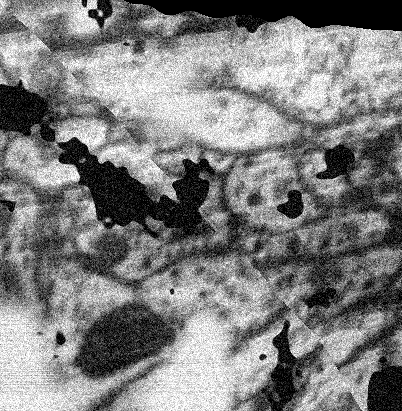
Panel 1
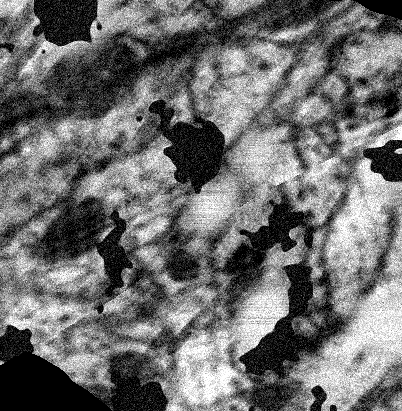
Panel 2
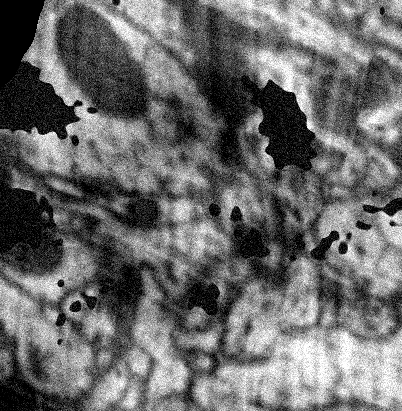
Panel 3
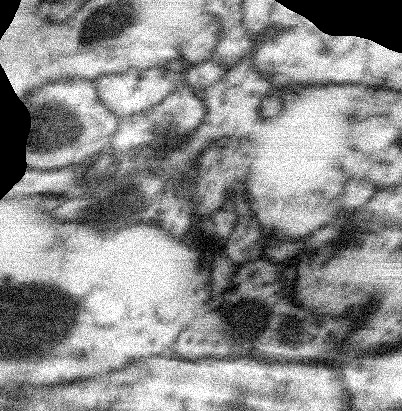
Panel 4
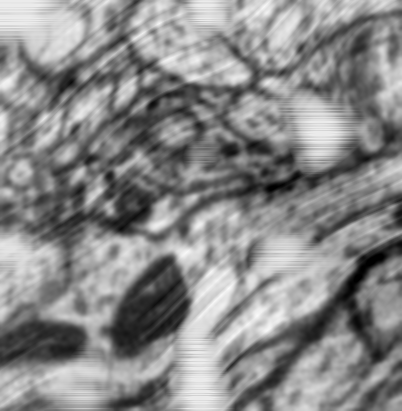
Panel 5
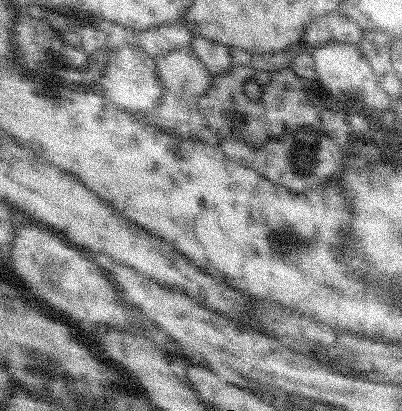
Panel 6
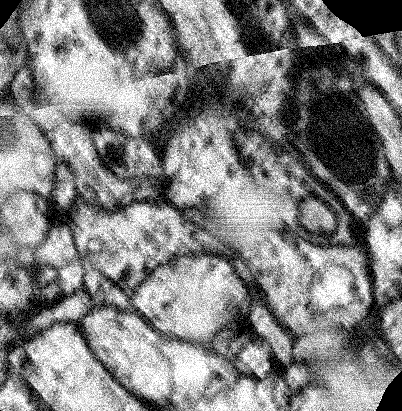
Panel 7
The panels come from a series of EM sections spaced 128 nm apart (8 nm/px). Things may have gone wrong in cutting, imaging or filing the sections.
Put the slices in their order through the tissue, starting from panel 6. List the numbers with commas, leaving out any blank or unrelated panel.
6, 5, 1, 2, 7, 3, 4

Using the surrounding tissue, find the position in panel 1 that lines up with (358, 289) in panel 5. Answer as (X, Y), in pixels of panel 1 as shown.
(370, 356)

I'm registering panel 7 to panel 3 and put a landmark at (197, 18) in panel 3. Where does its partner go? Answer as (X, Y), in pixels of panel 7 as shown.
(222, 14)

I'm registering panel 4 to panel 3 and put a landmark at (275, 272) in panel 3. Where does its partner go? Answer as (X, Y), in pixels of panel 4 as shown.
(256, 236)

